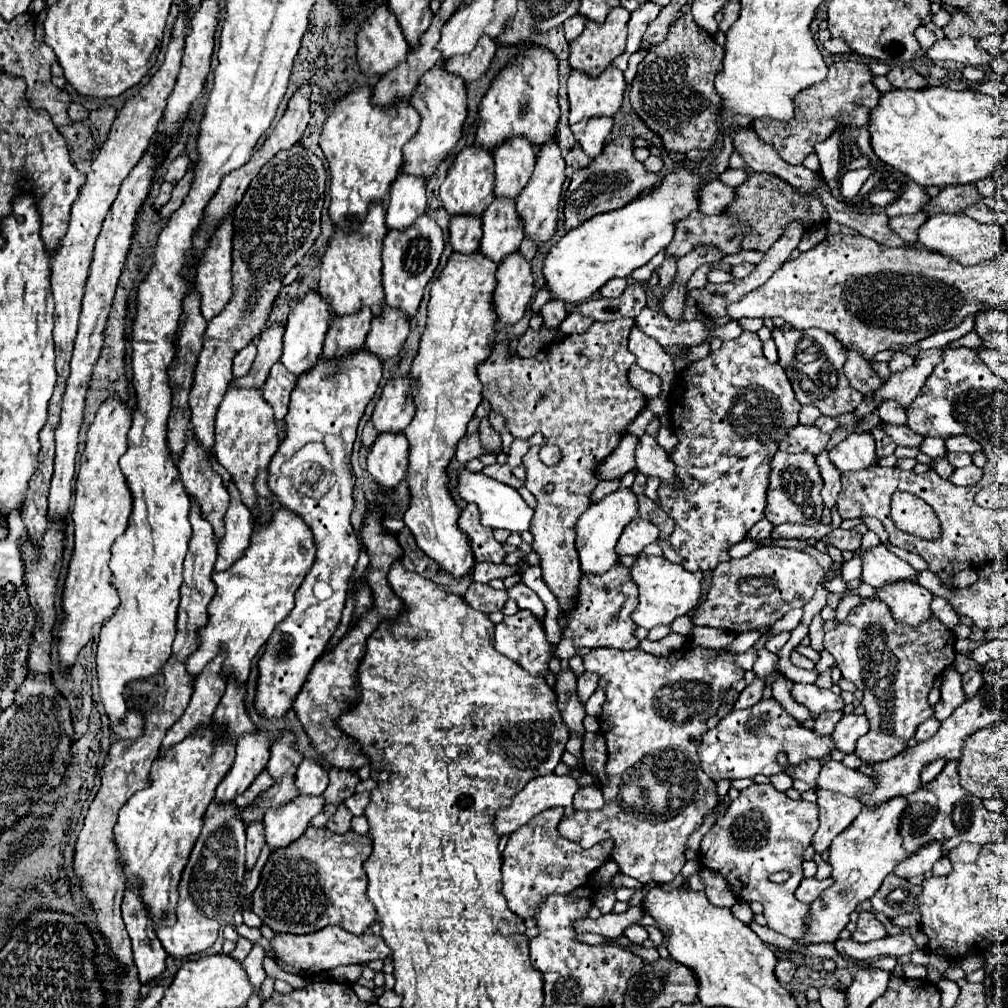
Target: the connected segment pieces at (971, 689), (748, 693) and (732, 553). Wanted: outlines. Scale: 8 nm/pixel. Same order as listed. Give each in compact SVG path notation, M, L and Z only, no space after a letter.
M968 670L966 674L962 674L962 684L966 688L966 696L974 696L974 692L978 692L978 688L982 686L982 672L980 670Z
M754 678L754 682L752 684L748 684L744 690L742 690L742 694L740 694L740 698L736 700L736 708L750 708L750 706L754 706L760 698L762 698L762 692L764 692L764 680L762 678Z
M769 536L766 540L752 540L752 539L744 539L742 542L732 546L729 549L729 556L731 558L739 559L746 557L749 553L751 553L754 549L759 547L762 544L774 541L775 539Z

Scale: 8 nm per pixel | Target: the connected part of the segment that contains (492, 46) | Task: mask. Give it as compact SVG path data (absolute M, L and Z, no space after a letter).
M482 36L478 48L466 56L454 56L454 60L446 62L446 72L460 76L466 84L478 82L490 68L496 52L496 42L490 36Z

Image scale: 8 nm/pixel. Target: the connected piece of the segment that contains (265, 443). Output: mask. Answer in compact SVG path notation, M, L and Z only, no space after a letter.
M228 388L224 400L216 412L216 446L214 454L218 462L230 472L236 488L240 490L242 502L252 510L254 516L260 512L256 510L256 498L272 498L272 492L266 484L268 476L268 462L278 448L278 428L274 420L274 410L264 400L262 388Z

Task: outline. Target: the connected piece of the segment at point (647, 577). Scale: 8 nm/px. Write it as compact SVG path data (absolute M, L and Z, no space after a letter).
M640 554L640 558L632 566L632 580L640 588L640 606L634 610L632 618L638 626L650 630L660 624L672 624L678 616L690 614L698 606L702 596L704 572L690 572L678 564L668 562L666 558Z

